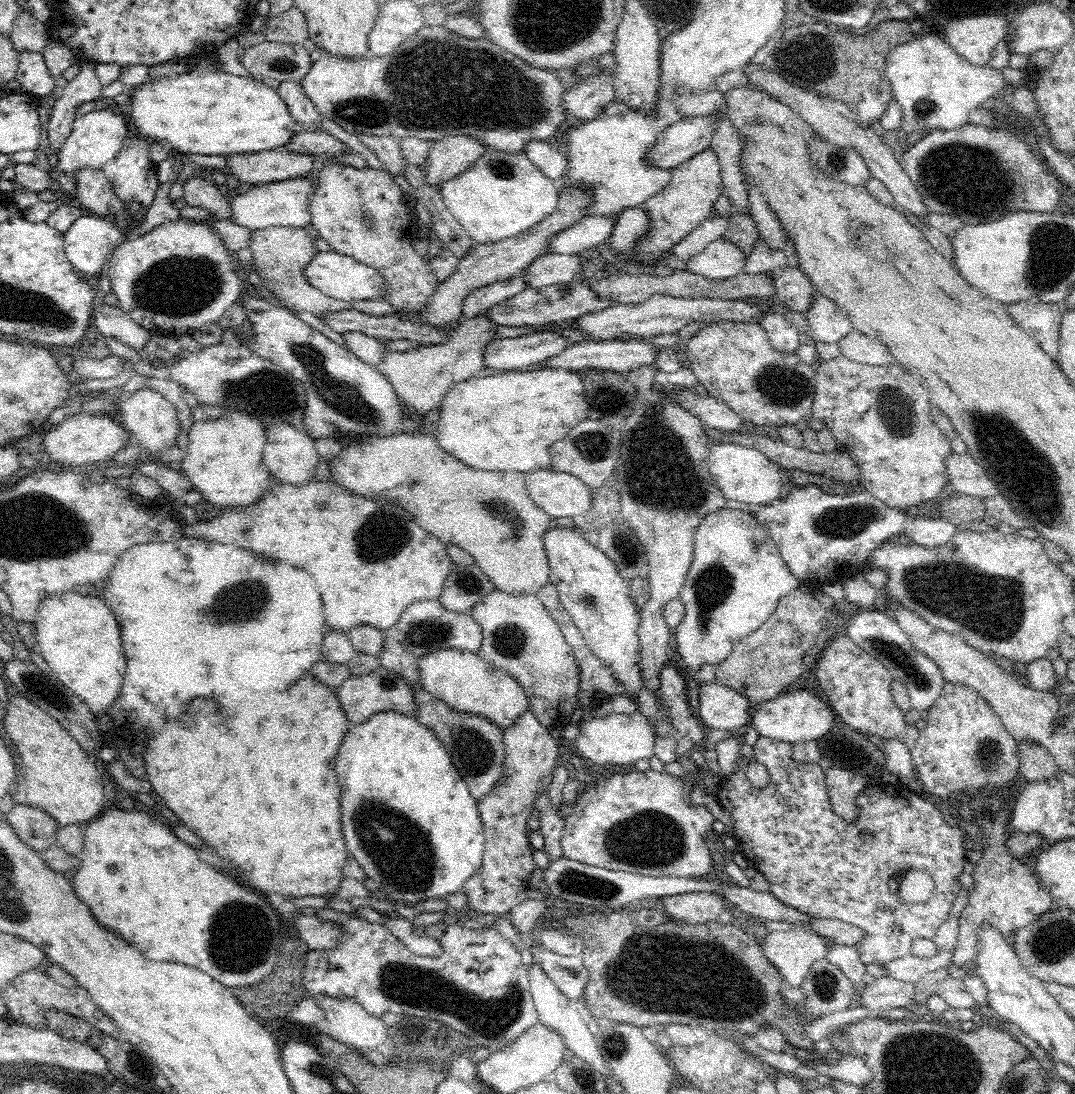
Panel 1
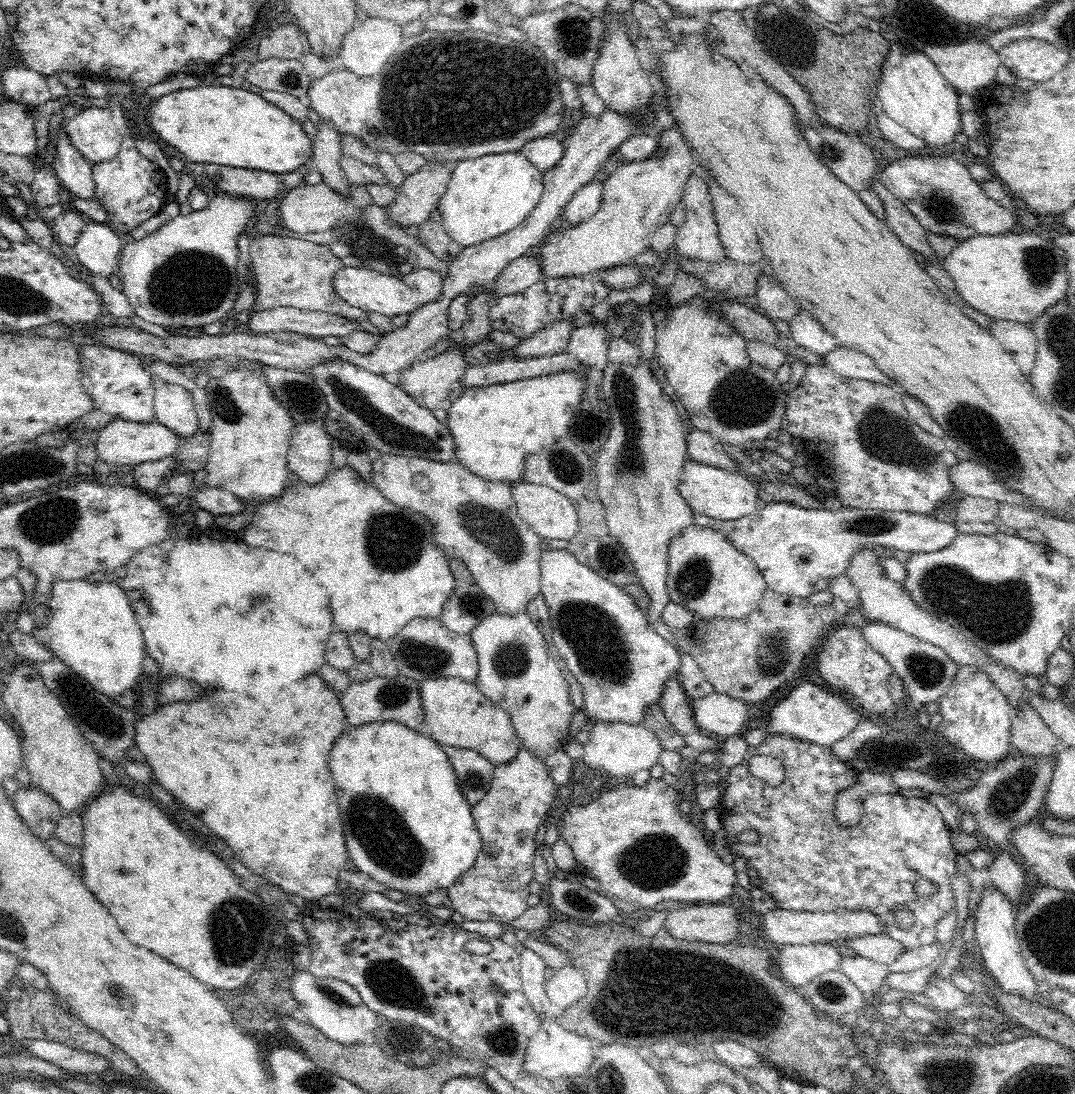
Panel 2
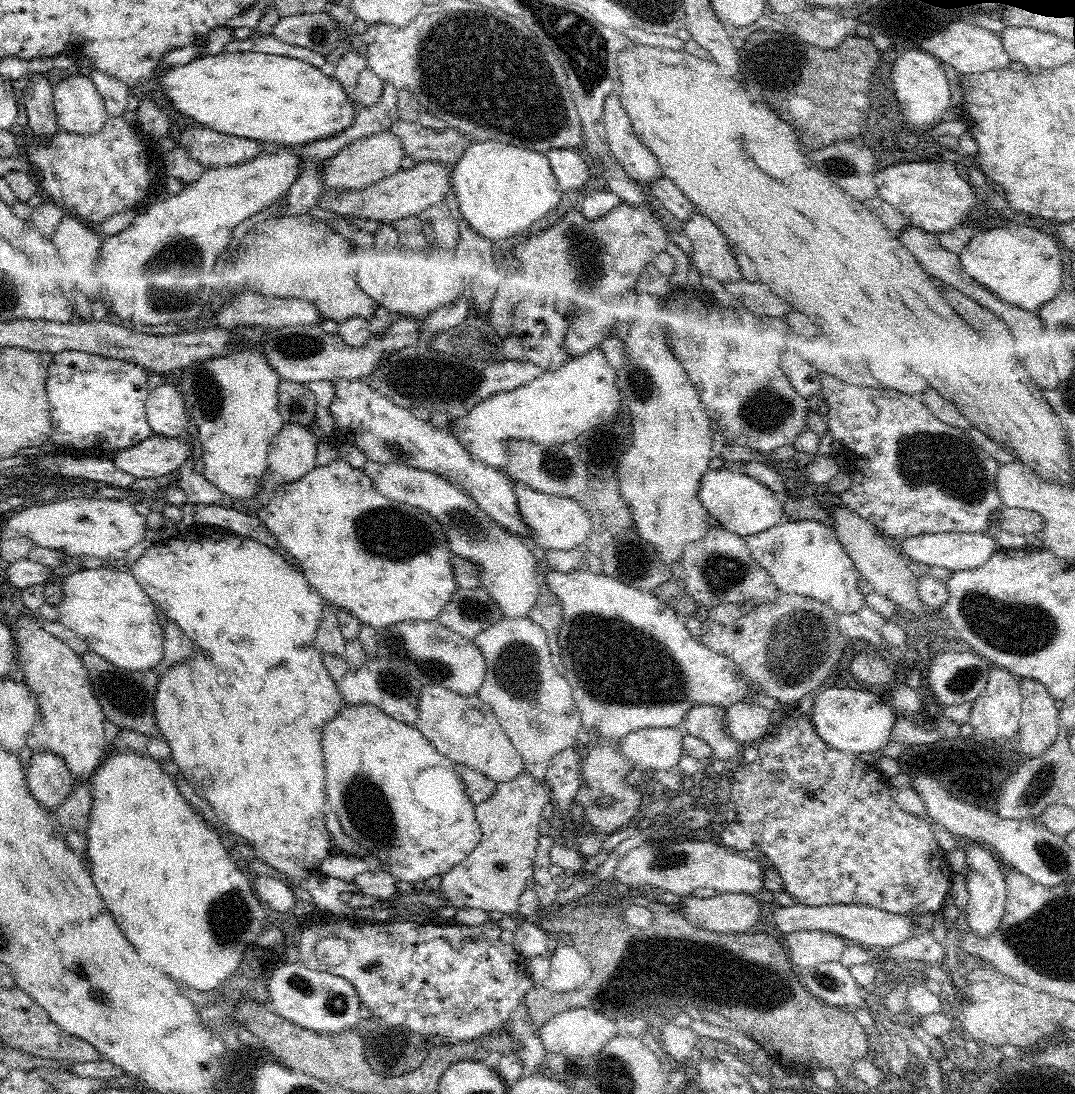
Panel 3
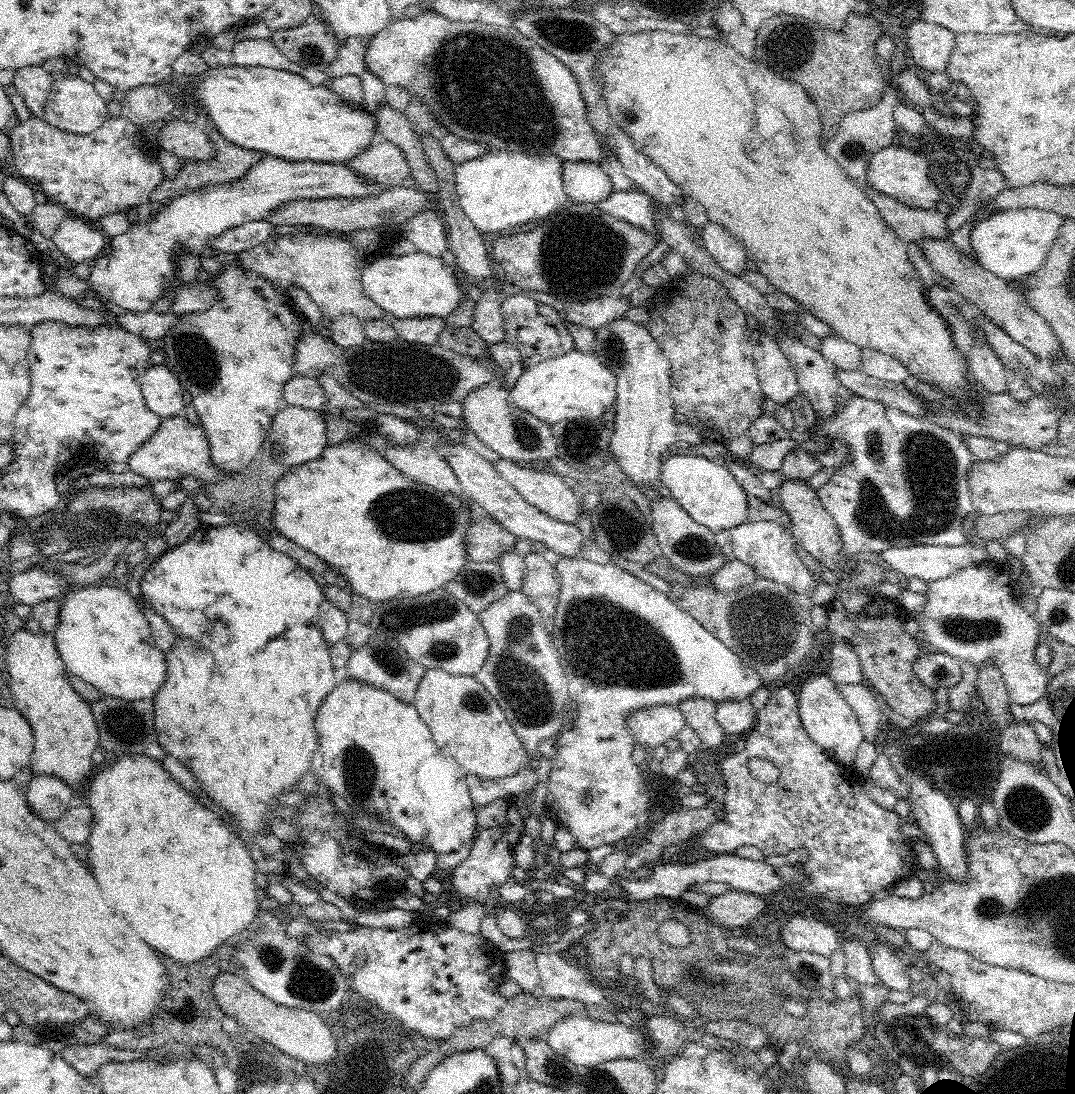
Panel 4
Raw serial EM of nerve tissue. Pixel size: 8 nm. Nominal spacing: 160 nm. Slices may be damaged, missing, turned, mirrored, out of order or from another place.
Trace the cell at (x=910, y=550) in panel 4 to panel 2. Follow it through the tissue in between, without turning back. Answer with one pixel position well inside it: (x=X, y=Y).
(x=802, y=551)

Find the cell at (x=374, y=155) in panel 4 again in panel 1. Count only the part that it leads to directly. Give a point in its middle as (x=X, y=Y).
(x=272, y=204)

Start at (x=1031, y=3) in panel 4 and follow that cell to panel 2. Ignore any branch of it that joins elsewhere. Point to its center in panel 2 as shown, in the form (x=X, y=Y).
(x=1032, y=60)

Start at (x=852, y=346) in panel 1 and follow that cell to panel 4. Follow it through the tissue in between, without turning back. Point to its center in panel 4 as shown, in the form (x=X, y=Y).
(x=874, y=364)

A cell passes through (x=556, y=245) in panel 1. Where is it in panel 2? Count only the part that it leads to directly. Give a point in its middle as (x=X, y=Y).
(x=585, y=203)

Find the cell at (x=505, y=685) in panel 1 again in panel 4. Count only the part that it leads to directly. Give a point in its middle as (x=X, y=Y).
(x=466, y=721)

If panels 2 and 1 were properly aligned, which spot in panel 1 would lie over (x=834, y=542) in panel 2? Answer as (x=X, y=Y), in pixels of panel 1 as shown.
(x=845, y=537)

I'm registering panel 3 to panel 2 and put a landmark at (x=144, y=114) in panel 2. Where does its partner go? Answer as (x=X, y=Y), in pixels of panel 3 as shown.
(x=131, y=86)

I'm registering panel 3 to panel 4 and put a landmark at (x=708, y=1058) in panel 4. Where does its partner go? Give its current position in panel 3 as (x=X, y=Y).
(x=712, y=1050)

